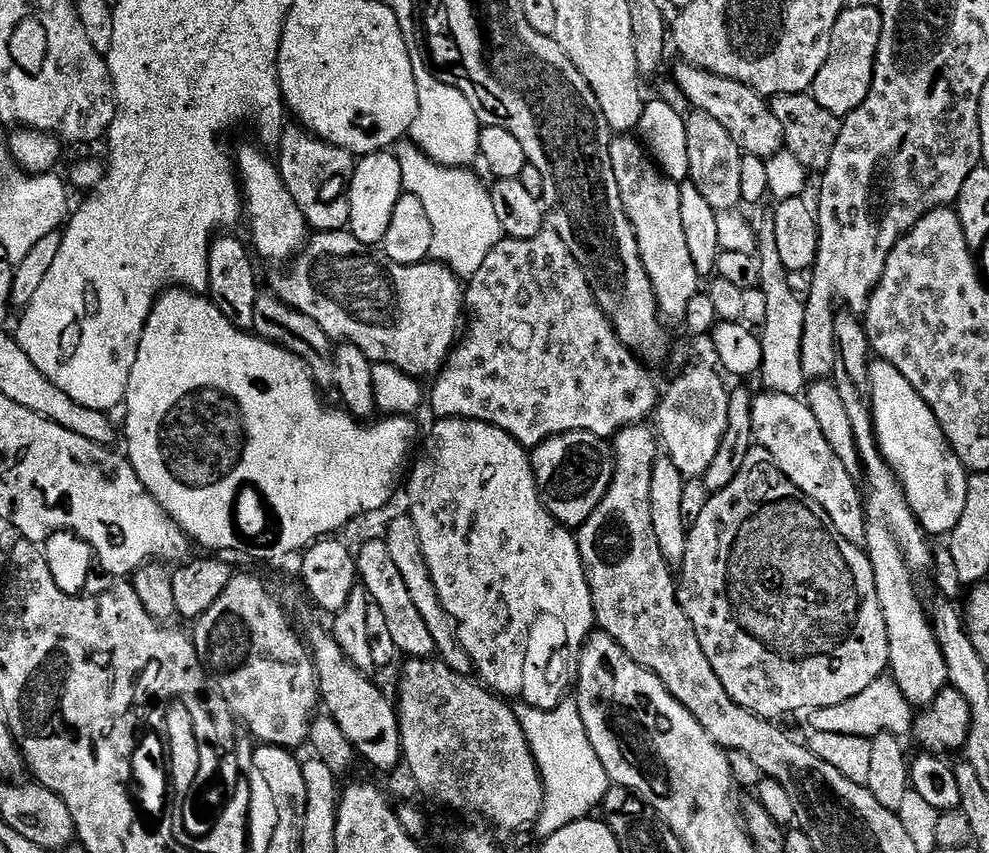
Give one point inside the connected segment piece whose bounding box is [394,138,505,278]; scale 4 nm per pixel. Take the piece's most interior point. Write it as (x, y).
(461, 208)

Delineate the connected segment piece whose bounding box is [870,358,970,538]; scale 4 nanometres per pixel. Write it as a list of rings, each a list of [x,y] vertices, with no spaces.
[[[872,360],[870,394],[876,441],[885,462],[900,479],[916,521],[929,537],[947,537],[958,526],[966,507],[970,473],[950,446],[934,410],[918,390],[889,360]]]

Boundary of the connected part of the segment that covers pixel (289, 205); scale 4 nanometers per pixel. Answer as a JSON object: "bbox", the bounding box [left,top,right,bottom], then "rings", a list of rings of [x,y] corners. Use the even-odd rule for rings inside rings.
{"bbox":[234,144,310,262],"rings":[[[248,144],[241,152],[239,149],[234,156],[238,179],[242,185],[246,224],[248,220],[249,226],[252,227],[250,244],[257,257],[265,256],[268,260],[288,262],[304,247],[309,239],[310,229],[304,220],[302,210],[298,208],[298,202],[294,202],[294,198],[290,198],[290,190],[286,190],[286,186],[282,182],[277,161],[273,157],[271,160],[263,152],[265,149],[260,148]]]}

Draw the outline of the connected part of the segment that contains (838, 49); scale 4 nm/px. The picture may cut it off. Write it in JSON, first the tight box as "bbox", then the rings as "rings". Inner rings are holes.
{"bbox":[810,6,882,118],"rings":[[[876,6],[845,7],[838,22],[834,22],[834,34],[830,38],[830,54],[814,78],[810,95],[830,114],[841,118],[849,116],[870,94],[874,66],[878,54],[878,42],[882,38],[882,14]]]}

